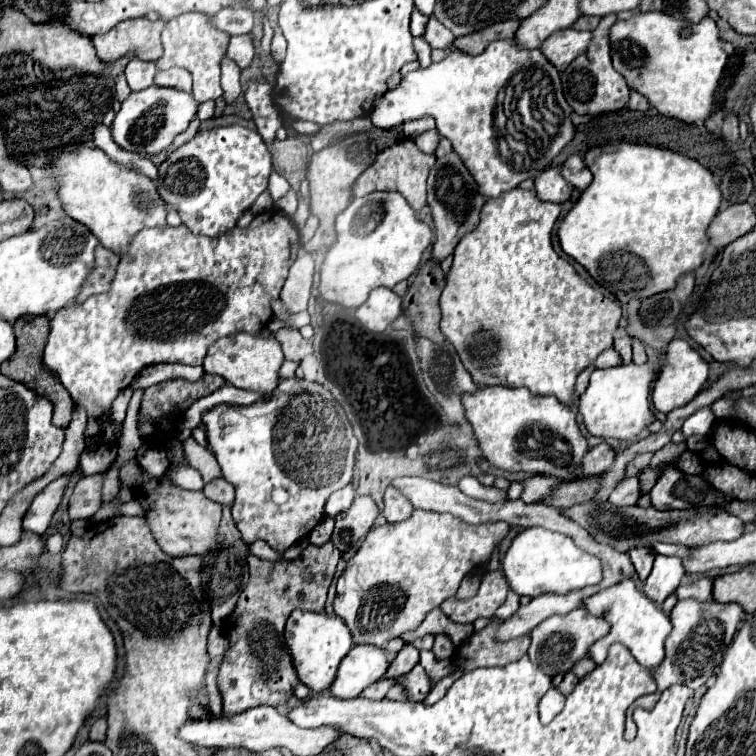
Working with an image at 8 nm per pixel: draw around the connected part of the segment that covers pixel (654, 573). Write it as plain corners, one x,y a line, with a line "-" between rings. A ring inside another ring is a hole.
657,554
653,570
651,570
649,578
645,580
643,592
655,604
663,604
665,598
675,592
675,588
679,586
683,576
685,576
685,568
683,568
683,560
681,558

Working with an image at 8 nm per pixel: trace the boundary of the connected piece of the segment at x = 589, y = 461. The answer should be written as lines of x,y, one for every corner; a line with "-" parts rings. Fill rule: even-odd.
599,444
587,452
587,458
583,458
583,474
587,476
597,476
603,470
611,466
615,458
615,450
609,444

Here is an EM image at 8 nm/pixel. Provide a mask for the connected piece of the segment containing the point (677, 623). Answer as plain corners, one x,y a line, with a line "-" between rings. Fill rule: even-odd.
679,600
669,614
673,630
665,642
663,666
653,670
659,686
667,688
673,684
687,684
697,678
711,678
723,660
723,650
731,646
731,640
741,626
741,612
743,608
739,604

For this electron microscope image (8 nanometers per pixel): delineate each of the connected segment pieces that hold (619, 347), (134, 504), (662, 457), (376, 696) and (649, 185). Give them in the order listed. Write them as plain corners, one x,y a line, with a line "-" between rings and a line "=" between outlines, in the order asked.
619,336
619,338
615,340
613,348
615,348
615,350
621,354
623,364
631,362
631,338
629,338
629,336
=
131,500
131,502
125,502
121,506
121,514
125,514
125,516
145,516
145,510
143,510
141,502
=
669,442
669,444
665,444
661,450
653,452
653,458
651,458
651,464
649,464
649,466
657,468
657,466
661,466
661,464
673,464
673,462
677,462
677,458
683,454
683,450
687,450
687,444
685,444
685,442
679,442
679,444
=
381,678
379,682
375,682
371,688
367,688
367,690
363,690
363,698
371,698
371,700
381,700
381,698
385,698
385,694
393,688
393,686
397,686
399,684
399,678
=
621,142
621,144
615,144
615,146
603,146
603,148
593,148
587,152
585,156
585,164
587,168
593,172
593,182
581,192
577,204
569,210
569,214
565,216
557,236
559,236
559,242
561,242
561,248
567,256
575,258
603,288
607,288
611,294
615,294
617,298
625,298
625,300
631,300
631,298
647,298
647,296
653,296
653,294
659,294
659,292
665,292
665,290
673,290
675,288
675,282
679,276
683,274
689,274
689,272
695,272
701,264
703,264
703,258
705,258
705,250
709,248
709,238
707,238
707,228
711,224
711,220
715,218
715,214
719,212
719,206
721,206
721,190
719,186
715,184
713,180
713,174
701,166
697,160
693,158
687,158
683,154
677,154
677,152
671,152
671,150
661,150
661,148
653,148
653,146
643,146
643,144
629,144
629,142

